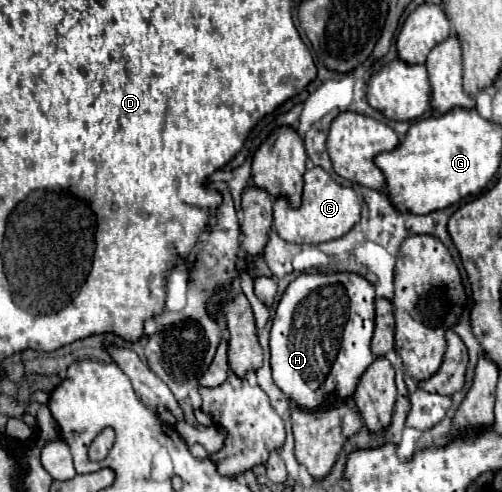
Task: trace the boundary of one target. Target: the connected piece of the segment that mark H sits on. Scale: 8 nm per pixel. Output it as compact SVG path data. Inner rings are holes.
M303 273L299 275L285 291L283 299L279 301L275 319L273 319L273 327L271 327L271 369L273 369L273 381L275 385L283 391L283 395L299 409L303 411L323 411L327 407L327 403L333 397L339 397L343 401L349 401L355 393L355 387L359 383L359 377L365 373L367 365L371 365L371 361L375 359L371 353L371 337L373 337L373 325L375 325L375 287L363 279L361 275L355 273L331 273L331 275L323 275L323 273Z

